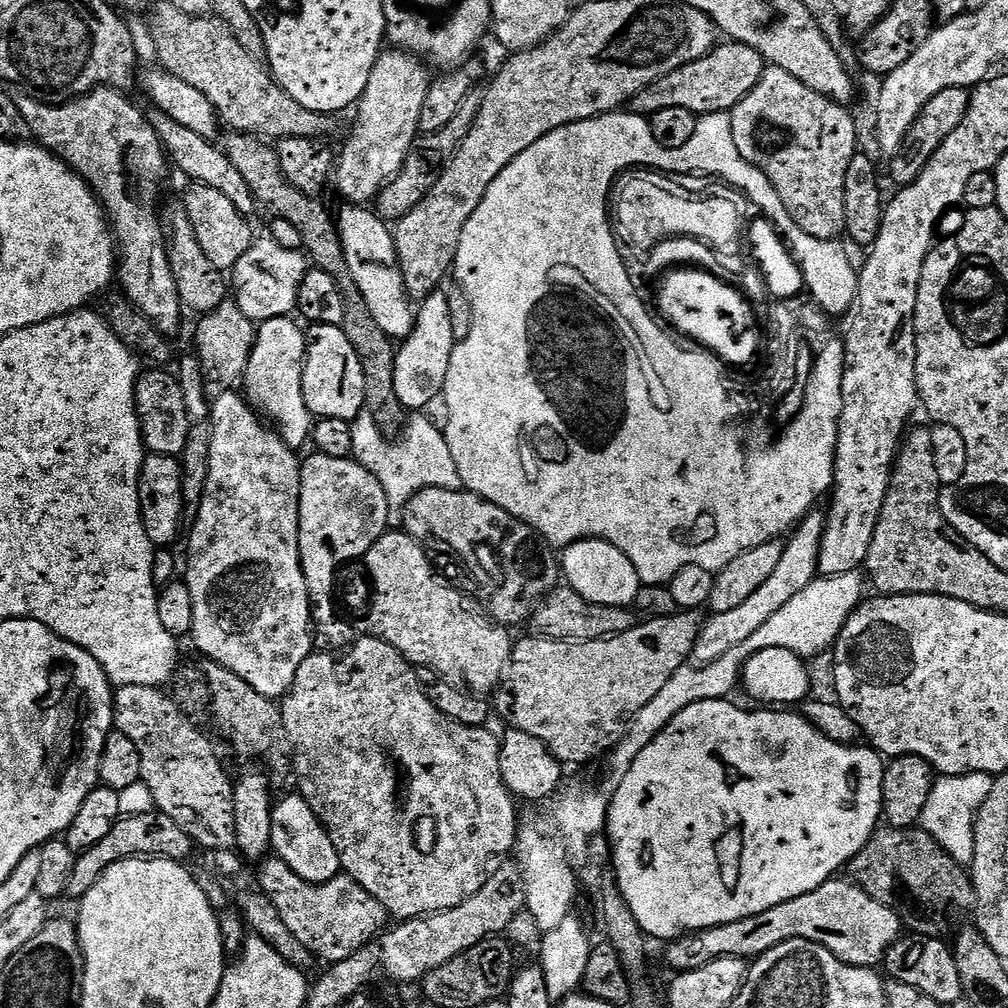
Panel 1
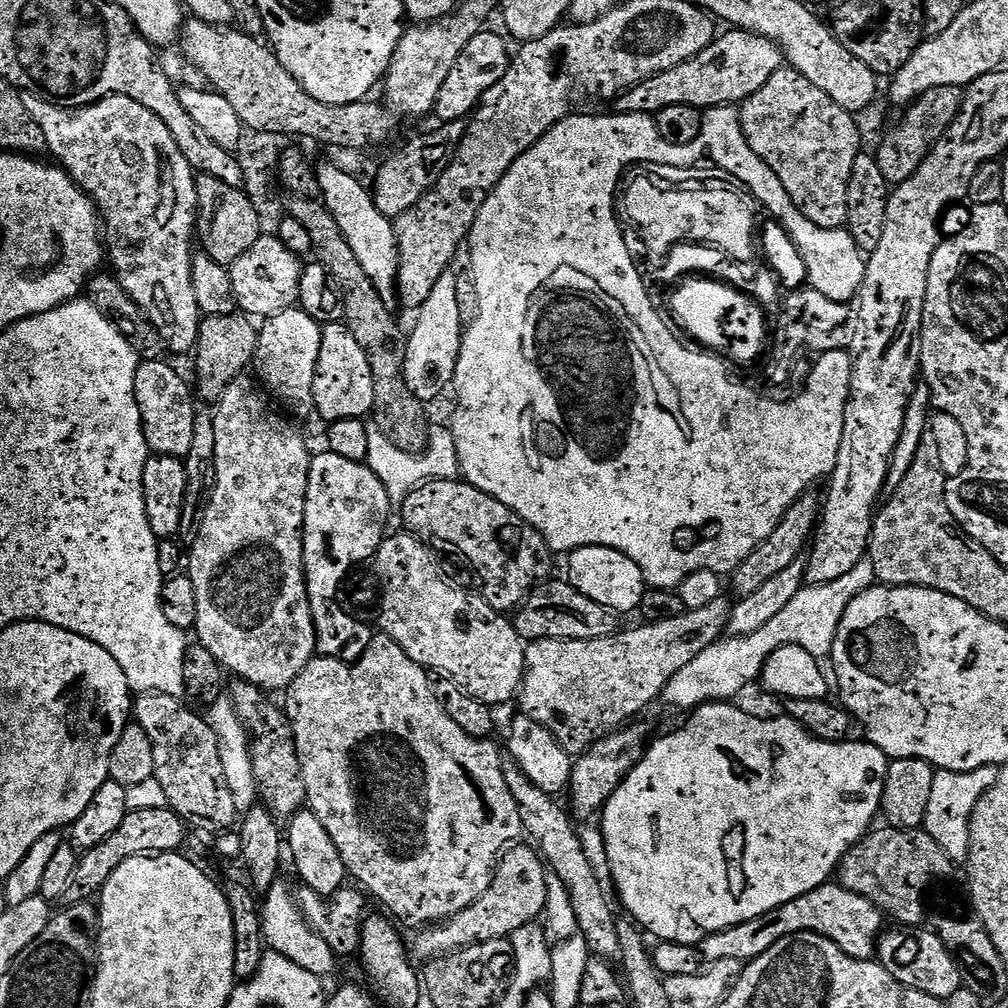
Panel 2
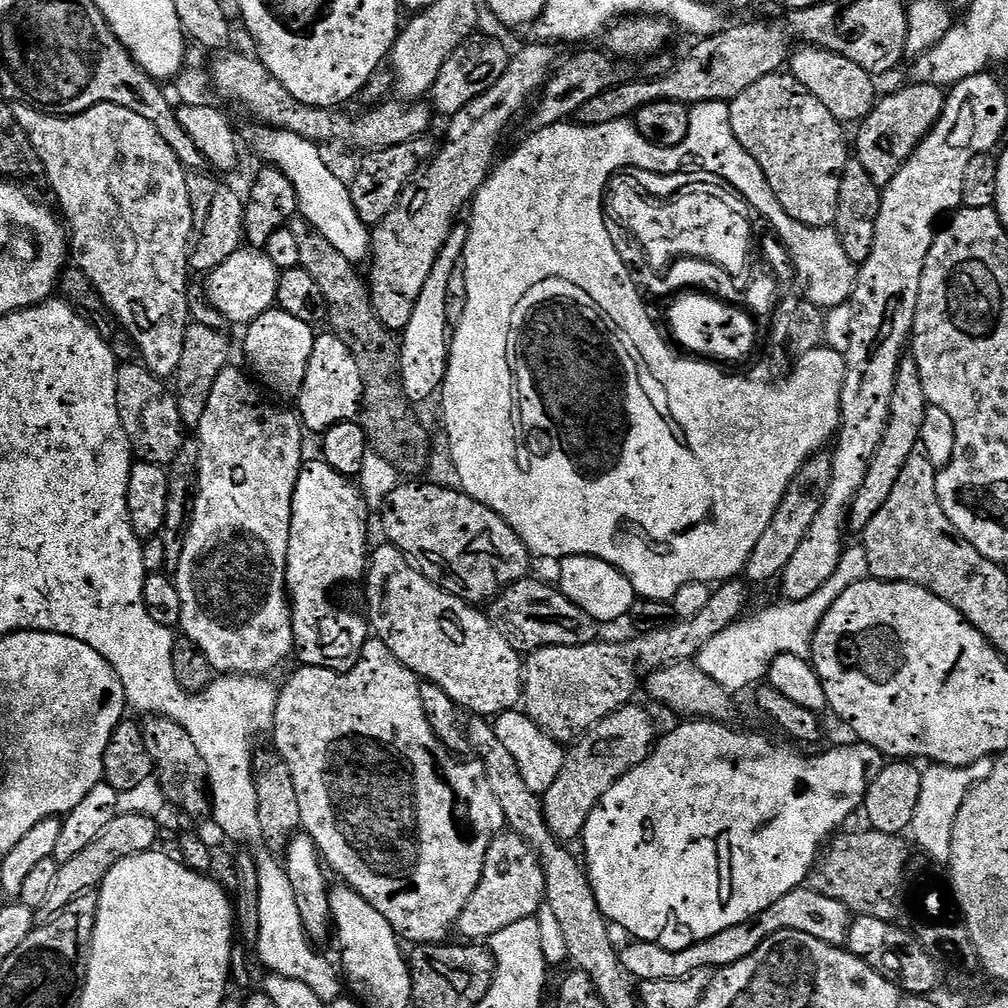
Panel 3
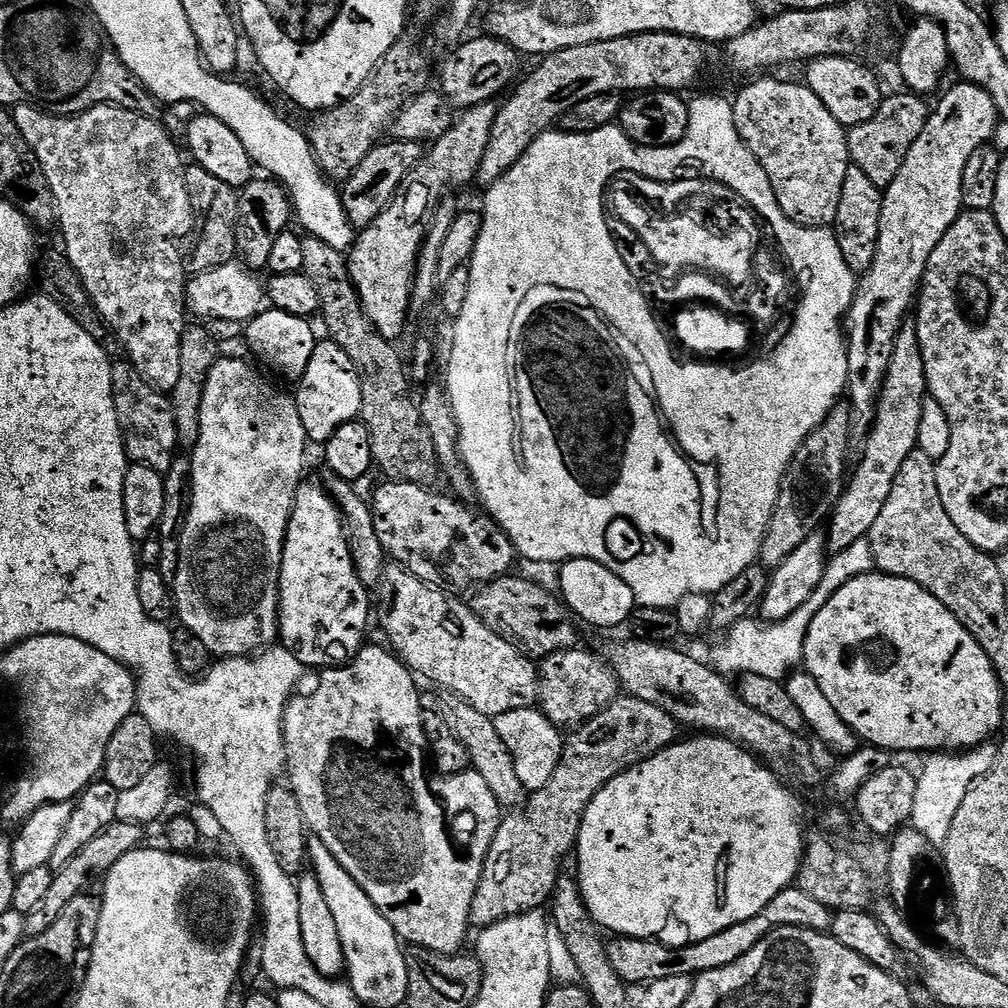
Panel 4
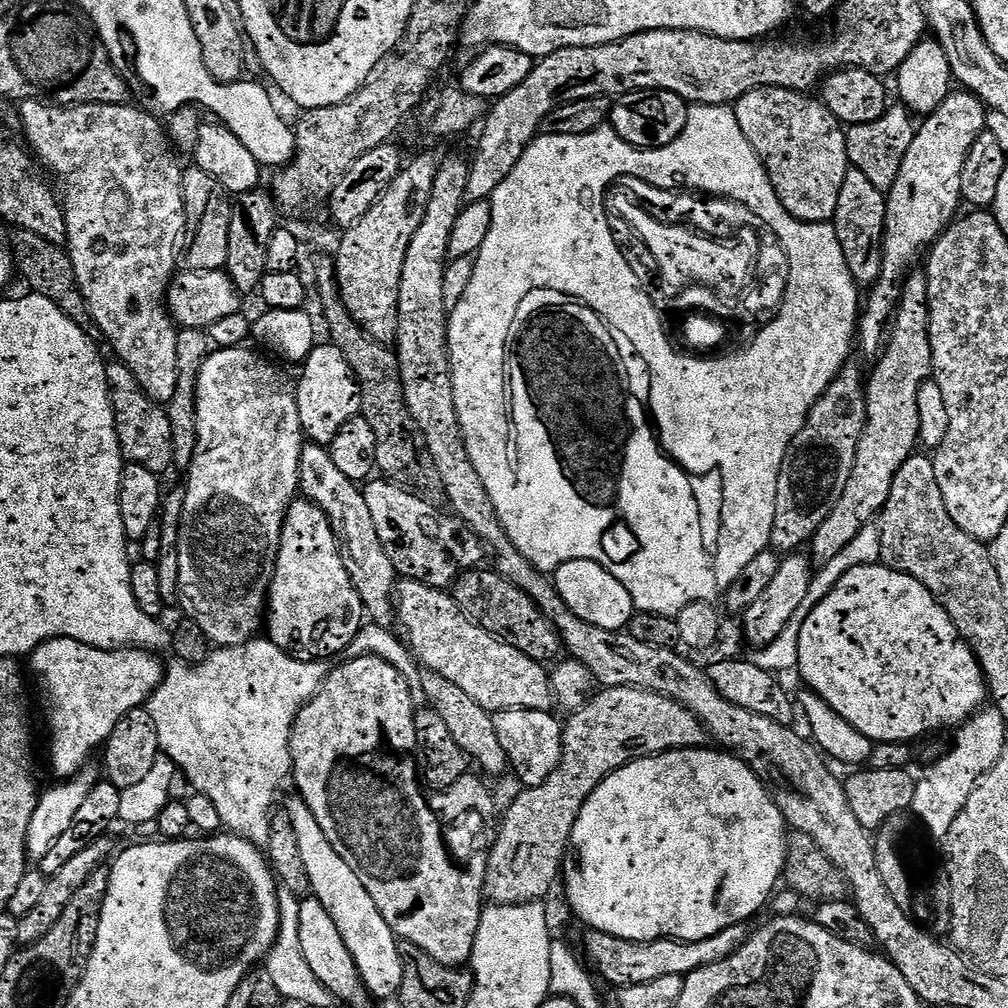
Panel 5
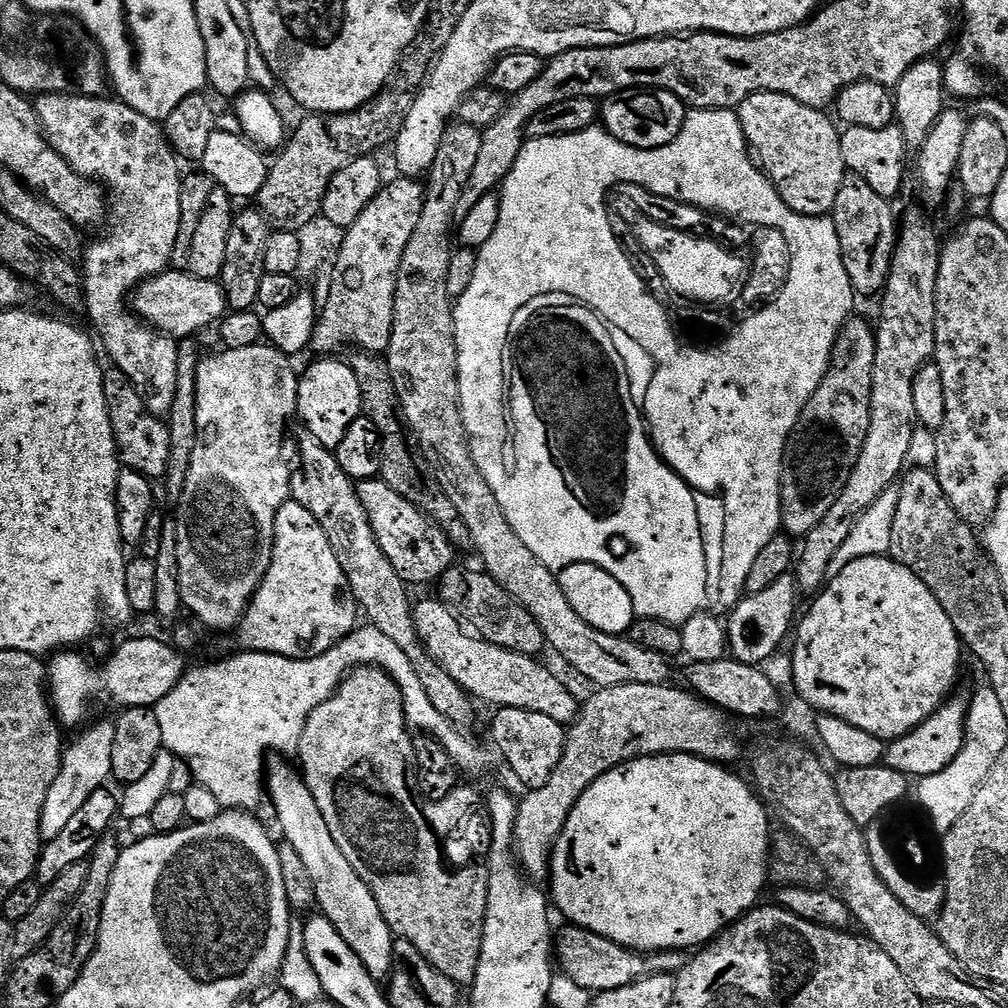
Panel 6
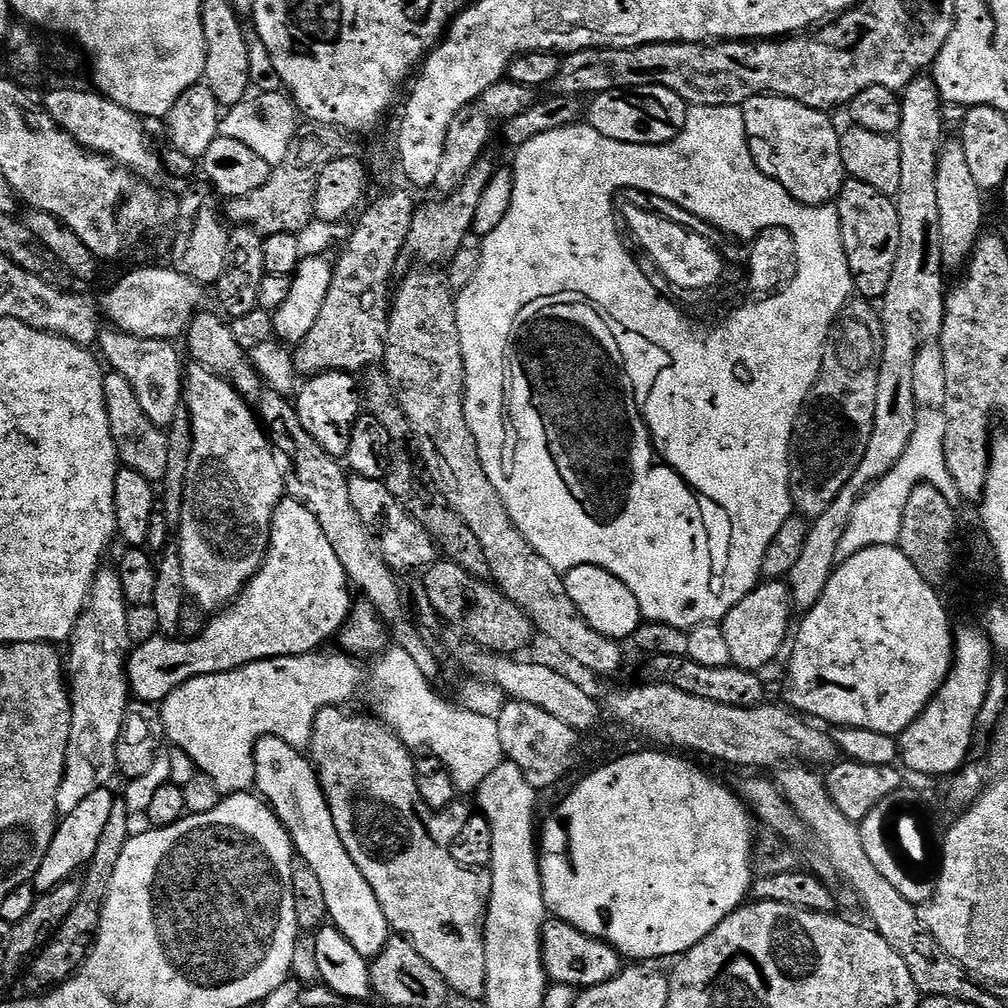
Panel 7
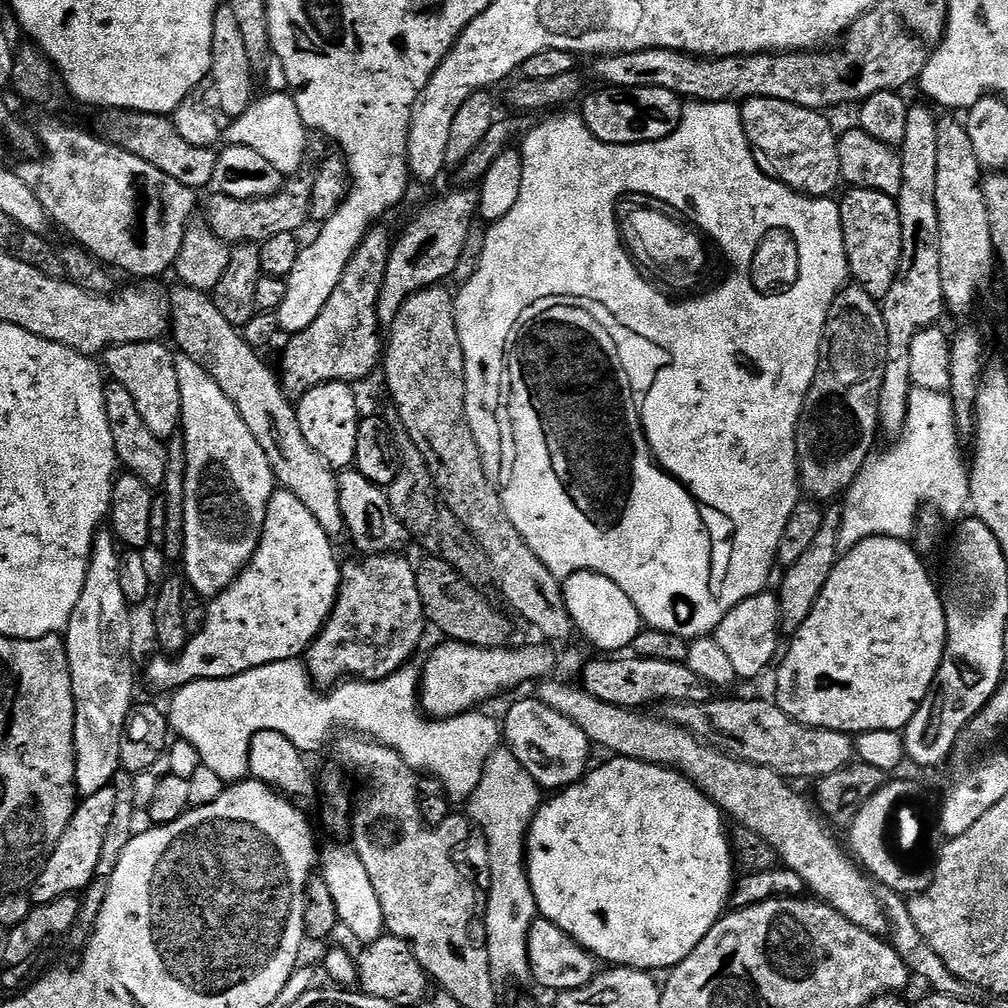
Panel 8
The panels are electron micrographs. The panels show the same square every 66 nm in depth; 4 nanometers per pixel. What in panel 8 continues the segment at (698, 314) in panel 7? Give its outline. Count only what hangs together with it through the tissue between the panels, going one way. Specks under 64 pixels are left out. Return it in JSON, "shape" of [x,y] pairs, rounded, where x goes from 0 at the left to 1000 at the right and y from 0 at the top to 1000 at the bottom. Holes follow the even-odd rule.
{"shape":[[[619,187],[619,190],[611,190],[607,194],[607,226],[611,226],[611,246],[615,246],[615,254],[623,258],[623,266],[631,270],[631,278],[651,294],[651,298],[659,298],[659,302],[667,302],[667,306],[683,306],[683,302],[690,302],[690,298],[702,298],[706,290],[714,290],[714,286],[722,286],[722,278],[726,274],[734,274],[734,266],[738,266],[738,278],[742,278],[742,286],[754,294],[754,298],[774,298],[774,294],[782,294],[782,290],[787,287],[782,282],[774,282],[774,286],[756,286],[750,282],[748,276],[748,250],[752,250],[754,240],[770,226],[778,222],[766,222],[766,226],[758,226],[754,230],[754,238],[746,242],[746,254],[742,254],[742,262],[730,262],[722,250],[718,250],[718,242],[687,214],[687,202],[667,202],[667,198],[659,198],[659,194],[647,194],[647,190],[631,190],[631,187]],[[631,212],[651,212],[665,220],[667,224],[675,226],[679,232],[687,234],[692,242],[694,254],[688,258],[671,258],[671,260],[655,260],[651,258],[639,244],[631,224],[629,224],[629,214]]]}

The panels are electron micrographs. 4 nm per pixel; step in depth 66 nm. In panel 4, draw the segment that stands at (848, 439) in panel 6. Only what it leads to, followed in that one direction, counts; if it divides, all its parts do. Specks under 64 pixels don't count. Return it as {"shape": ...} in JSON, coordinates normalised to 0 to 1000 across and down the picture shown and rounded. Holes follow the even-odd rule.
{"shape":[[[833,399],[813,420],[813,424],[806,426],[800,438],[796,438],[776,474],[770,508],[764,514],[762,528],[754,543],[753,559],[759,563],[769,565],[773,560],[780,558],[780,554],[784,554],[784,550],[788,550],[788,546],[792,546],[792,542],[796,542],[796,538],[800,538],[800,534],[804,534],[804,530],[824,512],[825,504],[837,489],[842,467],[841,439],[844,437],[847,437],[845,407],[840,400]]]}

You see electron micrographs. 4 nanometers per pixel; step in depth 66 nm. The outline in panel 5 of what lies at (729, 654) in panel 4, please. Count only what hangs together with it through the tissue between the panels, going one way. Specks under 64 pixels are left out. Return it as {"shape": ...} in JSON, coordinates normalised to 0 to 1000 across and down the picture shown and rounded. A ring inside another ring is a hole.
{"shape":[[[863,519],[853,527],[851,534],[847,534],[847,538],[843,538],[843,542],[836,544],[828,554],[823,554],[823,558],[813,561],[804,577],[804,585],[800,589],[800,594],[796,596],[796,601],[792,601],[788,613],[784,613],[784,621],[780,621],[780,625],[776,625],[776,629],[772,629],[772,633],[768,633],[768,637],[764,637],[749,648],[750,659],[756,661],[756,665],[771,669],[787,666],[792,657],[792,633],[796,629],[796,617],[800,617],[804,605],[808,605],[808,601],[812,601],[812,597],[815,597],[815,593],[819,593],[819,589],[823,589],[823,585],[831,577],[831,573],[835,573],[835,569],[839,569],[839,565],[847,565],[847,562],[874,559],[874,546],[873,525],[868,519]]]}

